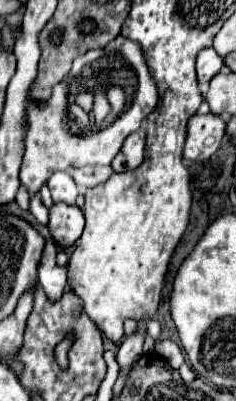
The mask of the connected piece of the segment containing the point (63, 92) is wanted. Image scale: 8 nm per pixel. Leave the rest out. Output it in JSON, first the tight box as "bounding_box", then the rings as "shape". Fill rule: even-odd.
{"bounding_box":[19,35,159,193],"shape":[[[119,35],[113,41],[109,41],[103,49],[93,49],[87,51],[85,55],[81,55],[74,60],[69,77],[65,81],[61,81],[59,85],[53,87],[53,95],[47,101],[31,101],[29,109],[27,109],[27,117],[29,117],[29,127],[27,127],[27,139],[25,139],[25,155],[23,155],[23,165],[21,165],[21,173],[19,179],[21,183],[27,187],[29,193],[37,193],[41,189],[41,185],[55,173],[55,171],[69,171],[73,167],[81,167],[81,165],[111,165],[113,157],[121,151],[123,141],[127,139],[127,135],[131,135],[133,131],[137,131],[141,127],[141,123],[149,117],[149,113],[153,113],[157,109],[159,103],[159,89],[157,89],[157,81],[153,79],[153,75],[149,73],[149,65],[145,61],[145,53],[141,49],[141,45],[137,45],[135,41],[129,41],[127,37]],[[107,53],[119,53],[119,61],[127,61],[132,66],[137,76],[137,93],[139,101],[131,101],[131,105],[105,129],[101,131],[91,131],[89,135],[73,135],[71,131],[67,131],[67,111],[69,111],[69,85],[73,79],[81,76],[83,69],[87,65],[91,65],[93,61],[98,61],[107,55]]]}

